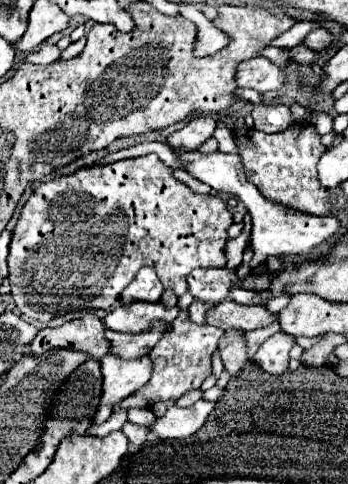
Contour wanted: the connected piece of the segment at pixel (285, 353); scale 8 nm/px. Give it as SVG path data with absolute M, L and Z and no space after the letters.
M277 333L269 337L257 351L255 363L267 373L283 373L289 365L289 351L295 345L295 337Z

